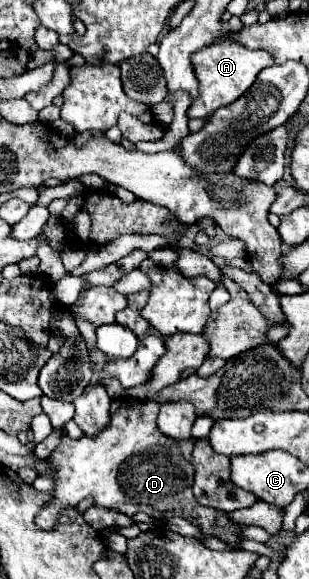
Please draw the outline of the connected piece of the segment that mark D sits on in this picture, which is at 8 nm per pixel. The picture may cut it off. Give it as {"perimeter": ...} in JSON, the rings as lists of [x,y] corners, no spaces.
{"perimeter":[[[120,396],[112,400],[110,426],[100,436],[82,436],[80,440],[64,436],[60,446],[50,454],[50,460],[60,466],[54,478],[54,500],[36,516],[36,524],[44,530],[56,528],[56,520],[66,506],[74,508],[86,496],[94,496],[98,506],[118,510],[126,516],[134,516],[136,512],[144,512],[156,520],[180,516],[198,526],[206,536],[215,536],[238,549],[244,540],[240,536],[244,526],[234,524],[230,514],[206,508],[194,498],[192,450],[198,440],[172,440],[164,436],[156,426],[156,414],[158,404],[154,400]]]}

